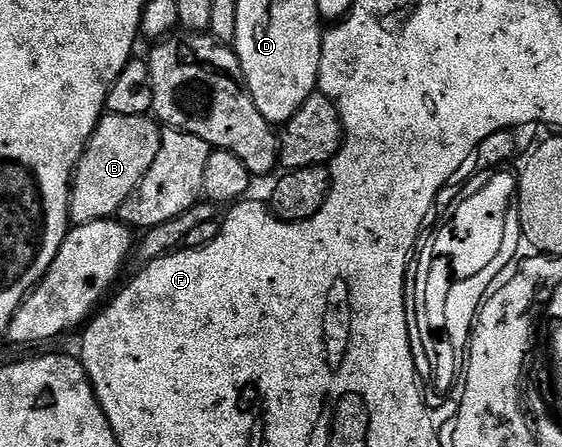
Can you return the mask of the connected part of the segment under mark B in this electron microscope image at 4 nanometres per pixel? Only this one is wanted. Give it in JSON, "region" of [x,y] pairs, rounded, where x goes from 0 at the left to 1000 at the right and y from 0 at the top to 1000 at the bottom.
{"region":[[[185,253],[148,333],[144,358],[133,369],[133,394],[126,403],[128,499],[203,490],[230,430],[251,412],[258,385],[265,385],[265,374],[272,369],[272,356],[286,331],[288,302],[285,275],[274,262]]]}

